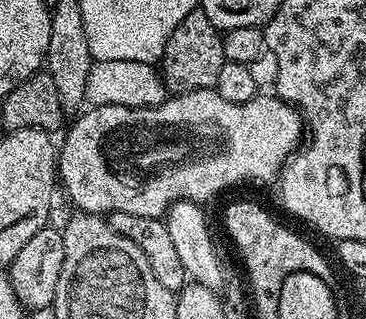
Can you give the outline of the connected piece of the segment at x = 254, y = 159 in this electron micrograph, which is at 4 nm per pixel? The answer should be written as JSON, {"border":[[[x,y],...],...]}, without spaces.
{"border":[[[216,88],[211,89],[196,89],[195,91],[191,91],[190,93],[179,93],[176,95],[166,96],[166,99],[162,105],[152,105],[150,109],[147,107],[139,107],[138,109],[132,109],[131,107],[119,107],[118,105],[95,105],[89,108],[86,108],[84,112],[80,114],[72,122],[73,125],[69,130],[66,128],[64,130],[65,133],[65,142],[60,142],[59,152],[57,154],[57,176],[59,178],[60,188],[63,190],[65,188],[65,193],[70,197],[71,200],[77,204],[76,208],[83,213],[95,213],[98,215],[108,215],[110,213],[114,213],[115,211],[127,211],[127,215],[147,215],[148,217],[160,217],[164,218],[165,214],[169,212],[169,209],[175,204],[176,201],[195,201],[198,203],[205,203],[205,200],[208,197],[213,197],[216,193],[221,193],[224,189],[229,189],[232,185],[237,185],[240,181],[273,181],[276,182],[278,180],[279,174],[282,169],[285,167],[285,162],[289,160],[290,157],[293,156],[294,153],[297,152],[299,146],[303,141],[303,122],[301,119],[300,113],[297,112],[293,106],[288,105],[285,101],[282,101],[280,97],[276,95],[270,95],[270,97],[264,97],[264,95],[258,95],[256,97],[252,97],[247,103],[227,103],[227,99],[223,99],[223,95],[219,95],[217,93]]]}

